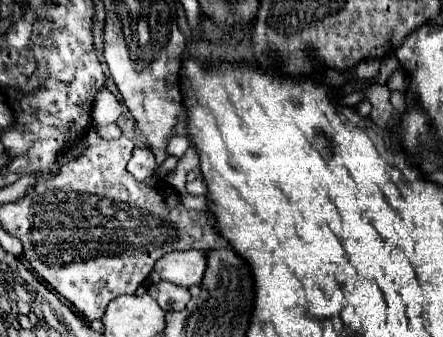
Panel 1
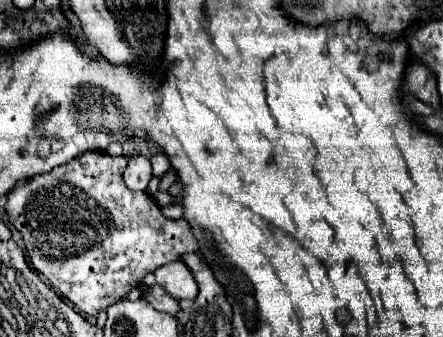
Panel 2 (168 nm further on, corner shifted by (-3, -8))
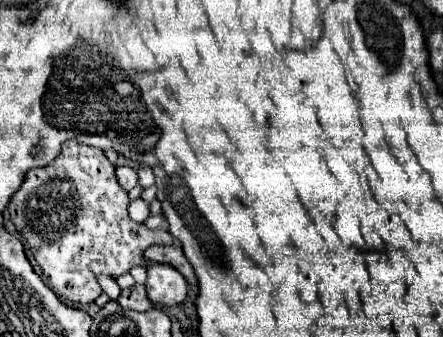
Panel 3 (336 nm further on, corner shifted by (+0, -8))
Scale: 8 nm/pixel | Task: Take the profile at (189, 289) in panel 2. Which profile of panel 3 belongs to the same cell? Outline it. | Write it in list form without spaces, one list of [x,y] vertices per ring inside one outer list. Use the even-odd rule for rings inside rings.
[[[151,264],[147,268],[145,290],[149,300],[157,306],[175,306],[187,298],[185,278],[165,264]]]

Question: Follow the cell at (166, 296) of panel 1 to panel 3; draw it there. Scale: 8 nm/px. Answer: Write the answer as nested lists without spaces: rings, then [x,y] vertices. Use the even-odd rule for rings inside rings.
[[[133,284],[127,290],[121,290],[117,304],[121,304],[121,308],[129,308],[135,312],[147,312],[153,308],[151,300],[147,300],[145,296],[145,286],[143,284]]]

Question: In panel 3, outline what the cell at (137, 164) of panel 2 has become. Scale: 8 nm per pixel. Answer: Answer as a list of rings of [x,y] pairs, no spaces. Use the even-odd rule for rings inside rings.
[[[117,166],[115,176],[117,176],[117,182],[121,184],[121,188],[127,190],[127,192],[137,186],[137,174],[131,166]]]

